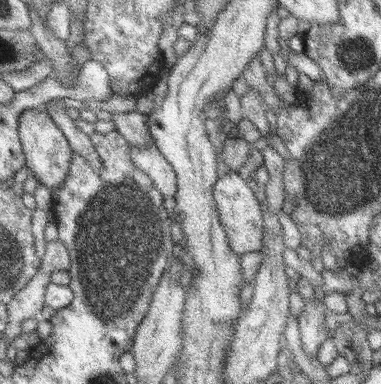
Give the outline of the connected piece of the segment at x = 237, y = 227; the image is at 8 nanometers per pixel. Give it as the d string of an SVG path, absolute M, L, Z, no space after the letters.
M230 171L217 177L212 187L218 221L223 227L229 249L236 255L260 251L263 243L262 210L258 194L247 185L242 171Z

